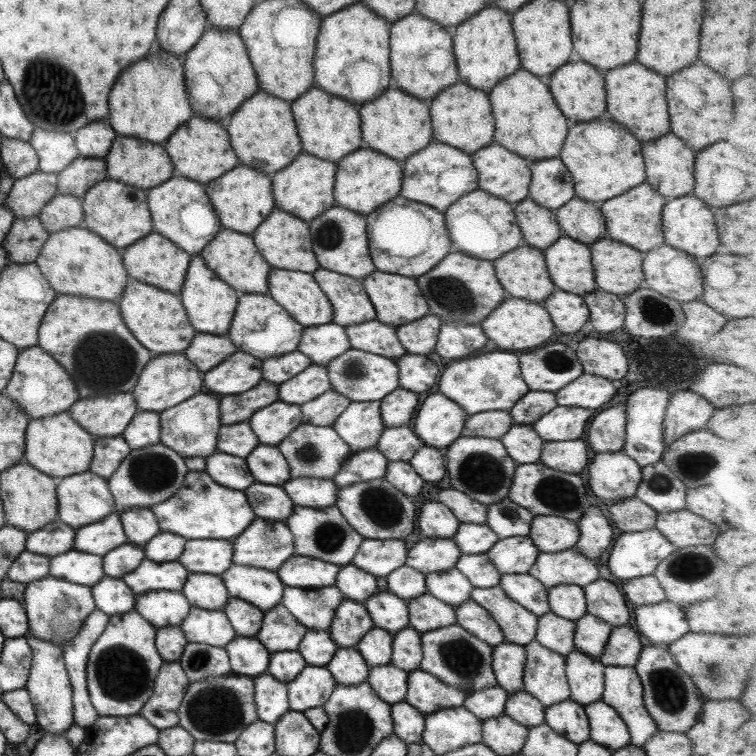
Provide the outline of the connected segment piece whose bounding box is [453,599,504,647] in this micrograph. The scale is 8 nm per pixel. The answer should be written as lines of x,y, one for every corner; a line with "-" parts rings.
471,599
454,607
455,624
489,646
504,642
504,636
489,613

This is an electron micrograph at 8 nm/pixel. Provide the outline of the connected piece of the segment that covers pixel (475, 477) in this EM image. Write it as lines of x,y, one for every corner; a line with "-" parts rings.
460,436
446,450
445,478
448,479
448,486
484,505
496,503
506,497
517,464
509,458
499,439

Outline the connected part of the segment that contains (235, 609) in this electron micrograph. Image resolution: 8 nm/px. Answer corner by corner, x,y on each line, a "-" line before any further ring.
228,597
221,610
226,614
235,636
254,637
259,632
264,612
257,607
237,597

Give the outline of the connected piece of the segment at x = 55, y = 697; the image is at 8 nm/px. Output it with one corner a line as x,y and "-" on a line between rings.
29,635
26,636
27,644
31,648
31,668
28,674
25,689
33,706
36,717
35,723
45,733
61,735
73,724
72,718
72,688
68,679
61,656
62,647
53,645
44,640
39,640

